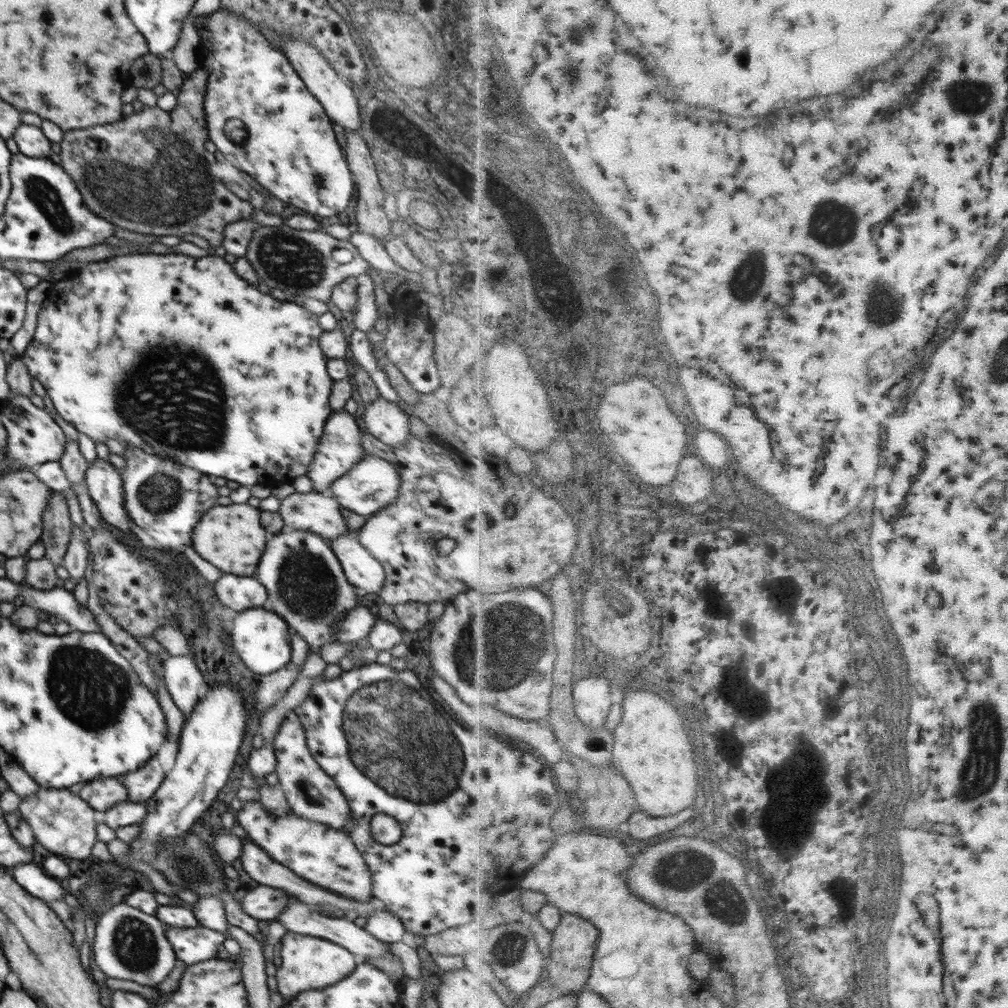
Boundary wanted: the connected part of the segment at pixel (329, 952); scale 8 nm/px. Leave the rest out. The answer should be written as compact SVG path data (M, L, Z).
M288 931L280 942L282 963L277 968L275 978L278 992L285 1001L295 998L299 992L326 988L339 983L355 968L359 959L346 948L328 940Z

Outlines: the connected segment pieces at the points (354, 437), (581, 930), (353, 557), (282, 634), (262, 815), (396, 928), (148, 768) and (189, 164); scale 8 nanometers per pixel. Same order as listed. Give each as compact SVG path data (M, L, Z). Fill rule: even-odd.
M333 411L328 417L324 430L319 440L314 460L308 468L308 479L313 482L316 492L330 492L331 484L350 471L352 466L362 460L364 450L361 441L363 428L359 420L348 411Z
M564 913L561 925L556 929L551 945L551 958L548 959L548 971L550 978L562 995L577 993L578 990L584 988L584 984L588 984L593 973L594 961L598 953L598 946L601 940L602 931L590 919L584 918L582 915Z
M349 531L346 534L341 534L336 540L330 540L328 544L341 562L348 582L363 594L378 595L385 581L385 570L380 562L360 544L360 541L352 537Z
M268 607L244 610L234 618L230 633L232 648L250 670L260 676L284 668L291 661L291 633L284 618Z
M260 800L258 802L242 802L242 808L236 812L237 825L243 836L247 837L263 851L268 853L272 860L278 862L282 867L292 870L296 876L329 890L331 893L355 900L370 901L374 899L372 892L372 874L366 861L351 839L348 839L348 833L330 828L313 821L308 821L294 815L292 810L282 817L272 817L265 807L262 807Z
M386 909L375 910L369 916L366 926L366 932L369 932L376 938L386 943L401 942L404 936L405 928L398 916Z
M157 758L150 759L144 766L134 772L114 776L120 779L128 791L128 804L146 804L148 799L158 790L164 780L165 773Z
M199 67L193 73L190 79L183 81L183 85L176 92L177 103L172 111L164 111L158 106L145 107L141 111L133 113L126 118L122 118L119 121L108 123L105 125L96 125L87 129L76 129L72 131L66 131L63 134L63 139L60 142L61 151L60 158L62 158L61 165L63 169L68 173L68 176L75 182L78 190L83 196L83 201L86 206L92 211L96 212L99 217L106 218L108 222L131 230L132 232L140 232L142 234L154 234L155 236L181 236L182 234L196 234L196 236L202 236L205 238L211 247L219 247L223 244L224 230L233 222L248 219L253 216L254 207L250 203L250 200L240 199L237 195L234 195L232 191L224 185L224 182L217 176L211 175L208 168L208 163L204 157L206 148L204 142L209 140L209 128L207 127L207 120L204 112L204 99L207 91L207 80L209 77L208 71Z

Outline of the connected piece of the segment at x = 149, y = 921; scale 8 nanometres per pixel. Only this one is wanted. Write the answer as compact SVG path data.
M119 896L116 906L108 906L99 916L91 946L93 968L118 980L132 980L140 986L156 987L175 967L177 956L164 936L167 924L156 916L148 916L137 908L128 906Z

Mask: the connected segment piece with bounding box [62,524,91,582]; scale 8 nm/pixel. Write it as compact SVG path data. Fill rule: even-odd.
M77 524L72 525L71 539L63 559L62 565L76 582L85 576L87 570L88 554L91 553L85 543L88 533L86 529L80 528Z

